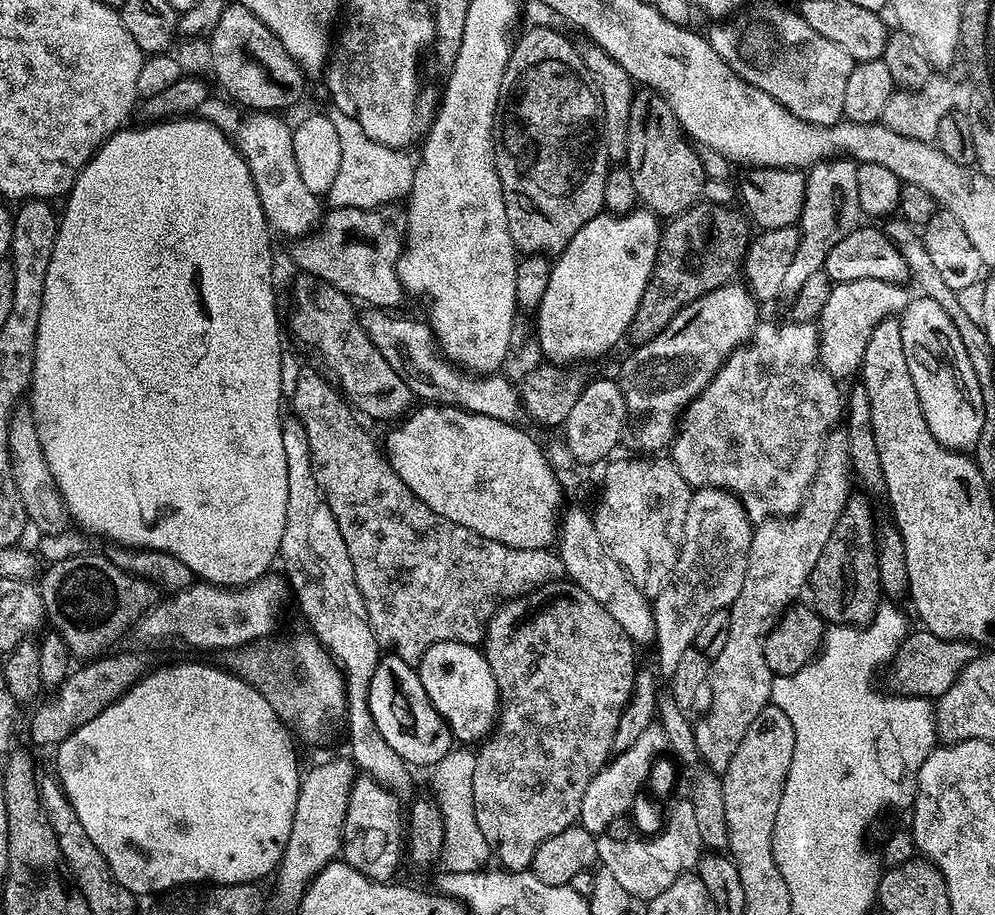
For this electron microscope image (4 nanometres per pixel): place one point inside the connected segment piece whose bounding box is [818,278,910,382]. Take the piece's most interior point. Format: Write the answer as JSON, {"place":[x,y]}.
{"place":[854,308]}

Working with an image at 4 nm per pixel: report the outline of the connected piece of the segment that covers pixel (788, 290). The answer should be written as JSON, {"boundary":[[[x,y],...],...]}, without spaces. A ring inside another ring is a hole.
{"boundary":[[[833,158],[812,165],[806,172],[806,202],[798,221],[800,241],[794,258],[786,269],[786,279],[782,281],[783,295],[791,298],[802,290],[810,274],[822,271],[827,255],[838,242],[854,231],[862,220],[858,202],[858,172],[856,164],[847,158]]]}

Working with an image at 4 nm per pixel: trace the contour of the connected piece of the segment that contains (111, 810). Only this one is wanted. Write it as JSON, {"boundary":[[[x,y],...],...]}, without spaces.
{"boundary":[[[168,664],[165,668],[156,668],[151,672],[152,669],[110,706],[106,706],[98,718],[90,718],[86,726],[74,730],[74,734],[67,736],[55,749],[54,771],[60,777],[60,785],[64,788],[70,806],[74,806],[74,814],[78,814],[78,822],[82,822],[90,842],[102,850],[102,858],[106,858],[116,881],[140,898],[147,892],[160,894],[177,886],[196,886],[201,882],[211,885],[250,884],[260,882],[263,876],[271,877],[279,869],[286,842],[290,842],[294,810],[300,793],[302,767],[296,761],[293,733],[278,718],[274,706],[270,706],[270,702],[266,702],[266,698],[262,698],[254,686],[231,670],[223,672],[212,664]]]}

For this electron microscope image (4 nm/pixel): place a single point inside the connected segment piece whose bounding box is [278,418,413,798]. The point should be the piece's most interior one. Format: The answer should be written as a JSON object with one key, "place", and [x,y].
{"place":[312,547]}

